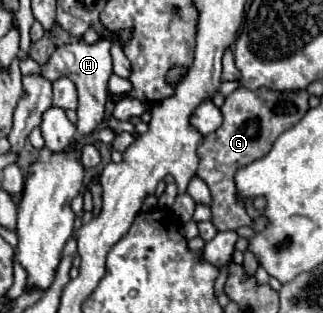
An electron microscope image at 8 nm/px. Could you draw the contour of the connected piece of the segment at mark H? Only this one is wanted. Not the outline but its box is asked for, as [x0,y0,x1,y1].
[20,39,112,135]

